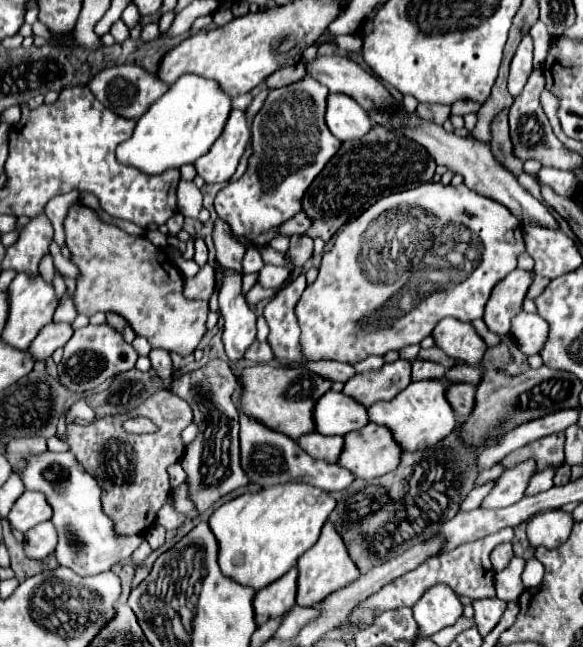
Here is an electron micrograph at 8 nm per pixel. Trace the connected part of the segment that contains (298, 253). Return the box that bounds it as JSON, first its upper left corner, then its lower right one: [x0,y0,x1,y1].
[287,236,313,268]

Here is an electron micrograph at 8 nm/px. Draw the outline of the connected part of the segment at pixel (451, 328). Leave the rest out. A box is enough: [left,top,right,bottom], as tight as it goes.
[431,318,487,366]

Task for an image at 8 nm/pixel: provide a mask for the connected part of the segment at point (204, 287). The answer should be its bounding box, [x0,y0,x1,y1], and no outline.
[183,264,215,300]

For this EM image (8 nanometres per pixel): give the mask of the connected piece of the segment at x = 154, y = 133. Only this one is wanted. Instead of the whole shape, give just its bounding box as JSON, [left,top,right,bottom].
[117,74,231,174]

